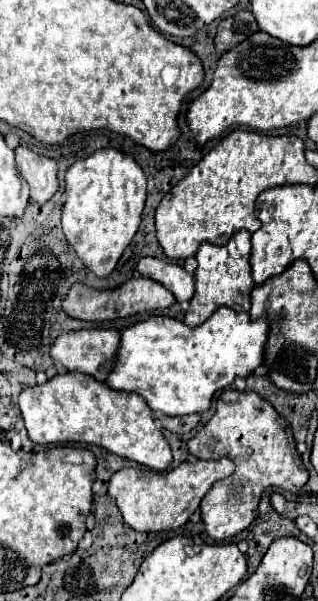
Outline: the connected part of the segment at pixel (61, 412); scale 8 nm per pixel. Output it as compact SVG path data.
M84 372L56 374L42 386L22 390L18 406L28 430L28 436L36 444L58 442L86 442L110 450L116 456L134 460L152 470L164 472L170 462L170 446L164 434L154 426L152 412L138 394L118 392L104 382Z

